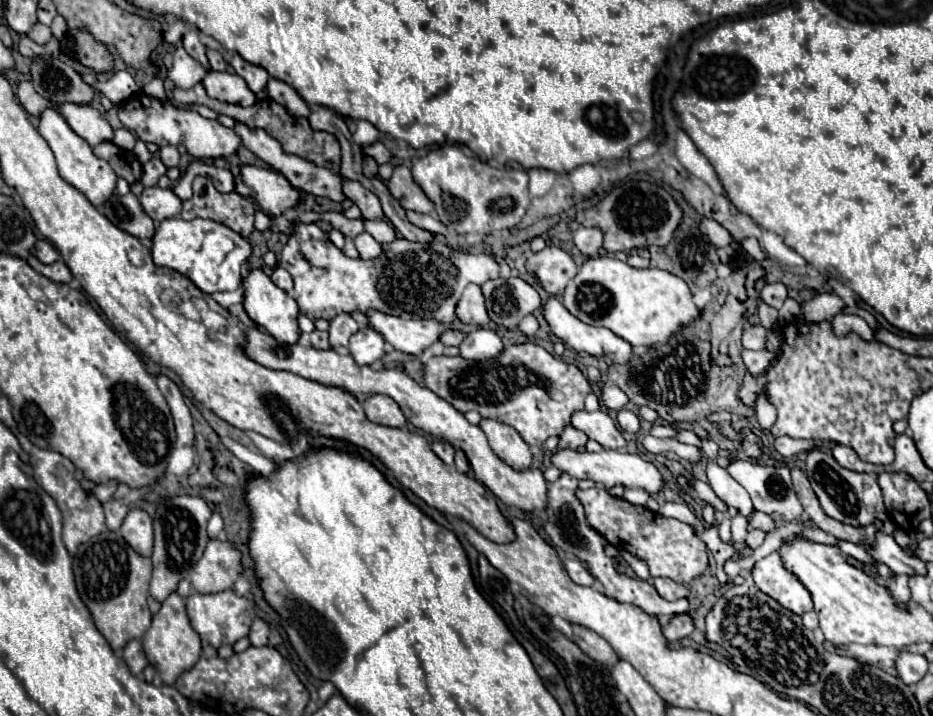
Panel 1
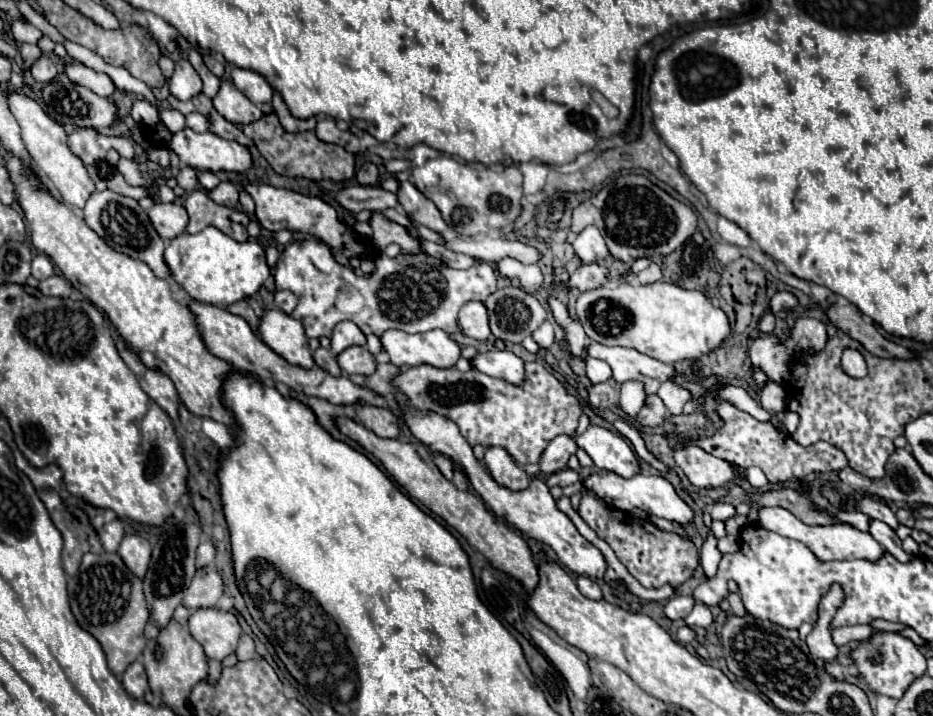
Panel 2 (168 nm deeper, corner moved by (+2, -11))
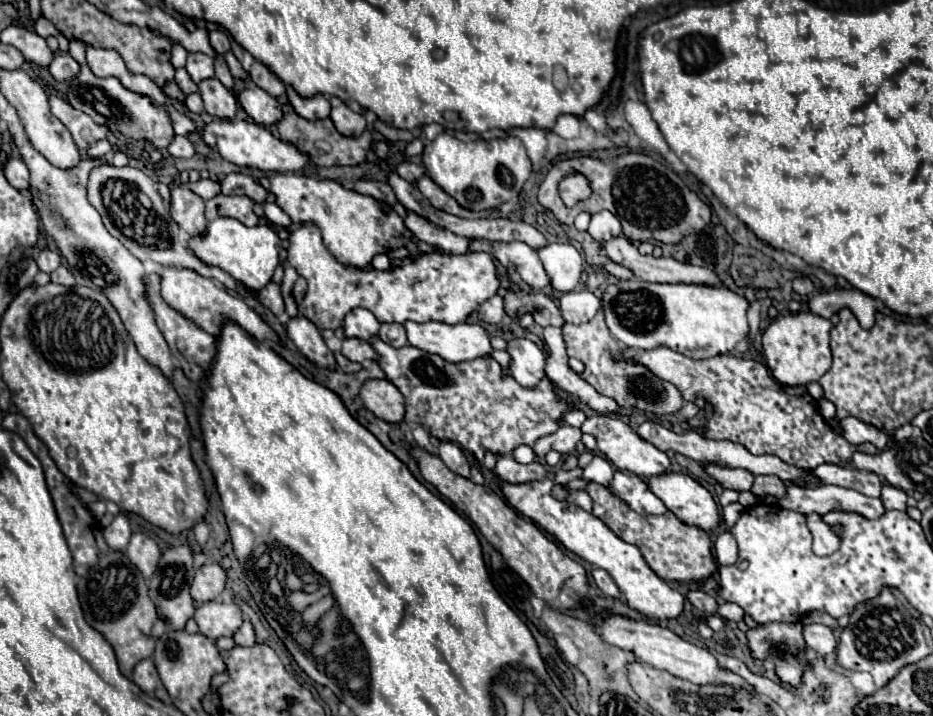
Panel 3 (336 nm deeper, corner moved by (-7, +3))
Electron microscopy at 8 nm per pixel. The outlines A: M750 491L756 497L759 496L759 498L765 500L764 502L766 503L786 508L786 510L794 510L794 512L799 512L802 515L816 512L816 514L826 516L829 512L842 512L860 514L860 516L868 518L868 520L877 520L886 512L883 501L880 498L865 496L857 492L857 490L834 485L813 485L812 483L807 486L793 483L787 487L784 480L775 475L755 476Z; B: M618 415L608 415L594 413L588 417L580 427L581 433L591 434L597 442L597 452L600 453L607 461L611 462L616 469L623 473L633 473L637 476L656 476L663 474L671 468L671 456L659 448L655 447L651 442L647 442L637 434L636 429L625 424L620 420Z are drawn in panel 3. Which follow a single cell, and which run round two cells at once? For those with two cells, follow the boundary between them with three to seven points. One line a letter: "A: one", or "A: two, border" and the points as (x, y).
A: two, border (787, 487), (783, 497), (768, 496), (764, 499)
B: one

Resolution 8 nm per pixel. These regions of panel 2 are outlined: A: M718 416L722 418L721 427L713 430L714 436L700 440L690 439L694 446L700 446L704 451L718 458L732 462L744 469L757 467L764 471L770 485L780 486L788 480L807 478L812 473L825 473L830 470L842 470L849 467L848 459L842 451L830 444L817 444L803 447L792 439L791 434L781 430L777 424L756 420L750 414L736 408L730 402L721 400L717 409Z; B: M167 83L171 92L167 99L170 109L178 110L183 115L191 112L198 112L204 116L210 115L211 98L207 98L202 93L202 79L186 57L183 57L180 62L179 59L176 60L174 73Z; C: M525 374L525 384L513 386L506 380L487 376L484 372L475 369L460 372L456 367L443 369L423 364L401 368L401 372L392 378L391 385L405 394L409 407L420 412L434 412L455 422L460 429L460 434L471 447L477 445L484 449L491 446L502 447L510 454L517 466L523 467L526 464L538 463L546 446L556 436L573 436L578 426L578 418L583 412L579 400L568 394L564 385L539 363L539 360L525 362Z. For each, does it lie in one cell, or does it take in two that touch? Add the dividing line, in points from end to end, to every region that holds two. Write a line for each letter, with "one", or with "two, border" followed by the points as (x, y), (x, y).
A: one
B: two, border (201, 93), (185, 101), (171, 95)
C: one

